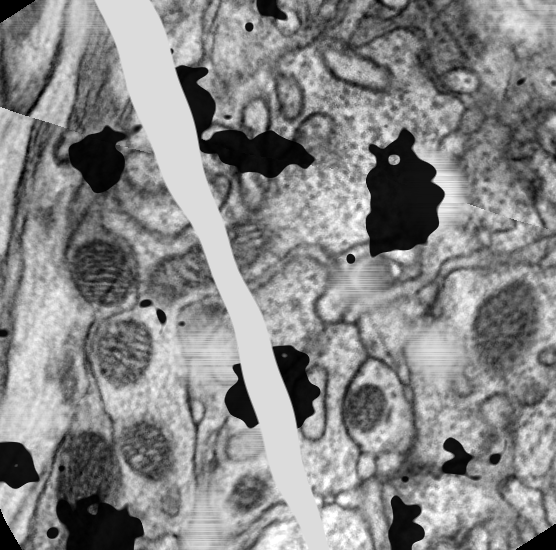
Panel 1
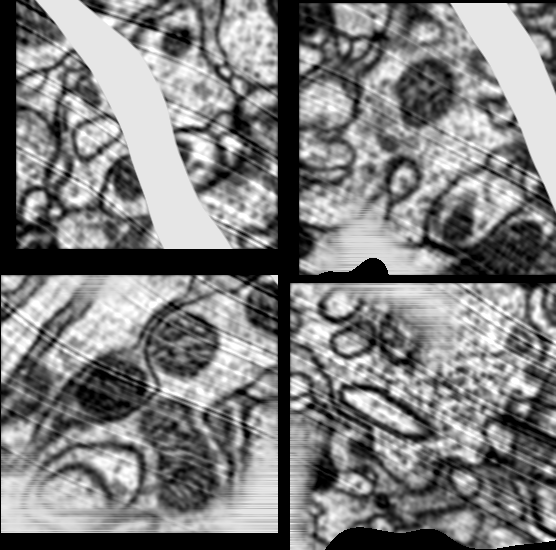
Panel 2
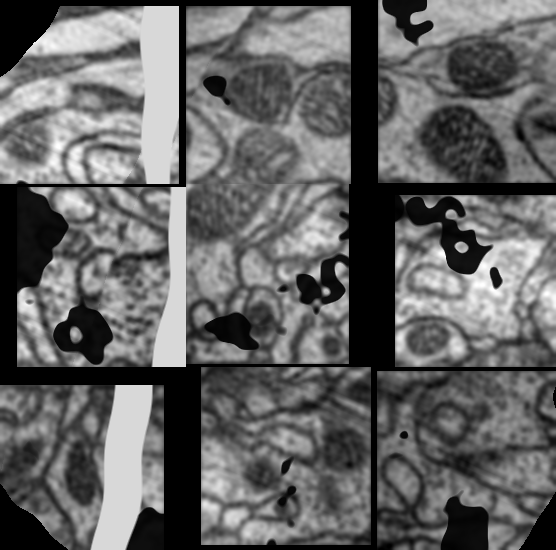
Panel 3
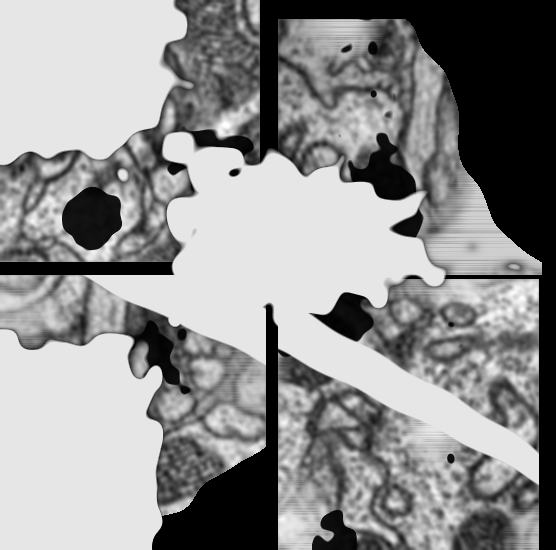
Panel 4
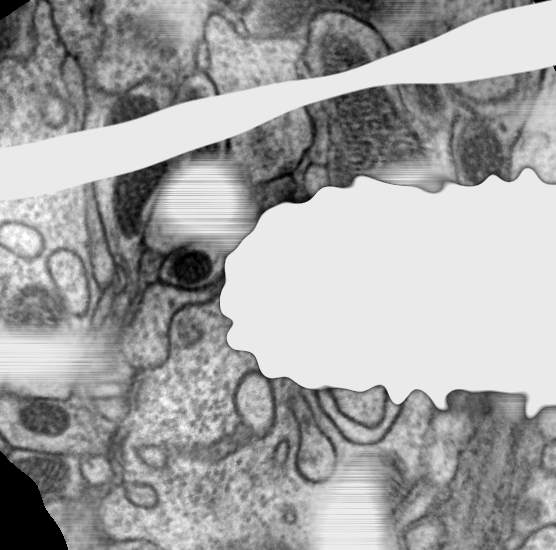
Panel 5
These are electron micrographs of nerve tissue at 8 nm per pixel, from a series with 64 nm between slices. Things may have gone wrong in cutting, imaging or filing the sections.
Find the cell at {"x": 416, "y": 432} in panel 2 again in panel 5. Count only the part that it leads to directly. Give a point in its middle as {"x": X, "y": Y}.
{"x": 154, "y": 455}

